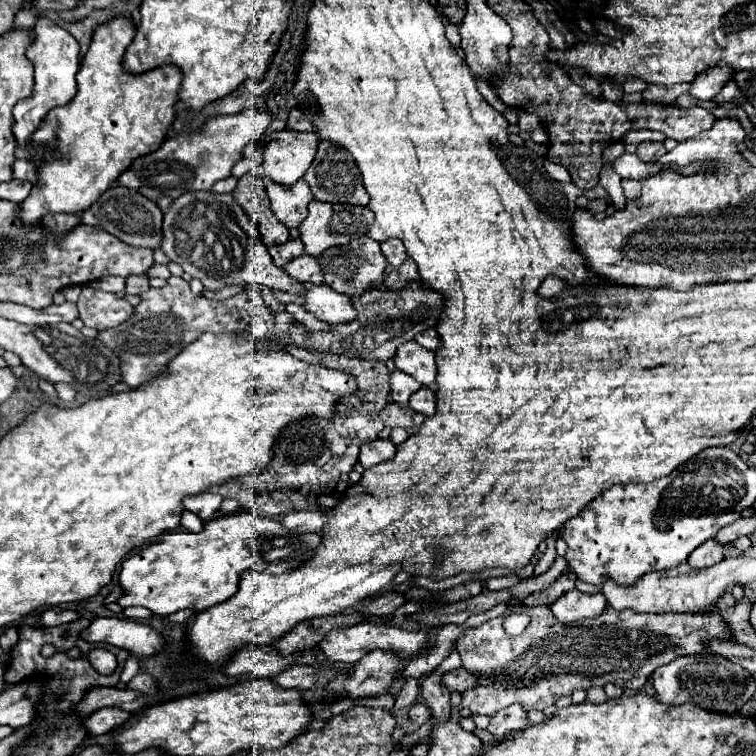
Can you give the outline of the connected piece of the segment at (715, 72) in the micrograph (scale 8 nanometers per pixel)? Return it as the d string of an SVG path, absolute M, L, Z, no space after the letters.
M709 67L695 77L689 93L701 101L709 101L723 89L727 81L733 79L733 75L735 71L731 71L731 67Z

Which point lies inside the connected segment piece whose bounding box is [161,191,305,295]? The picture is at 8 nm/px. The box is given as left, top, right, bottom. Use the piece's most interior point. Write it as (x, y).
(198, 229)

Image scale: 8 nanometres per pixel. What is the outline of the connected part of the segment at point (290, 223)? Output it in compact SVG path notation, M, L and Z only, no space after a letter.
M299 179L291 187L269 181L265 189L271 201L271 211L287 229L295 229L305 221L307 205L313 201L313 193L305 179Z

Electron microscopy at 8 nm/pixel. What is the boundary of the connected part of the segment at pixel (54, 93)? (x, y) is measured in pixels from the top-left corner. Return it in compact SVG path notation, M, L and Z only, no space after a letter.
M39 17L33 31L33 41L27 47L27 59L33 63L35 67L35 87L33 87L33 95L25 101L19 101L13 107L13 117L15 117L15 125L13 125L13 133L17 139L17 145L21 149L25 149L31 157L45 157L45 155L55 155L47 149L33 149L29 145L31 135L38 129L43 119L47 116L47 107L62 106L67 104L77 92L76 75L79 71L79 43L75 41L75 37L71 33L67 33L65 29L61 29L57 23L53 23L47 17Z

